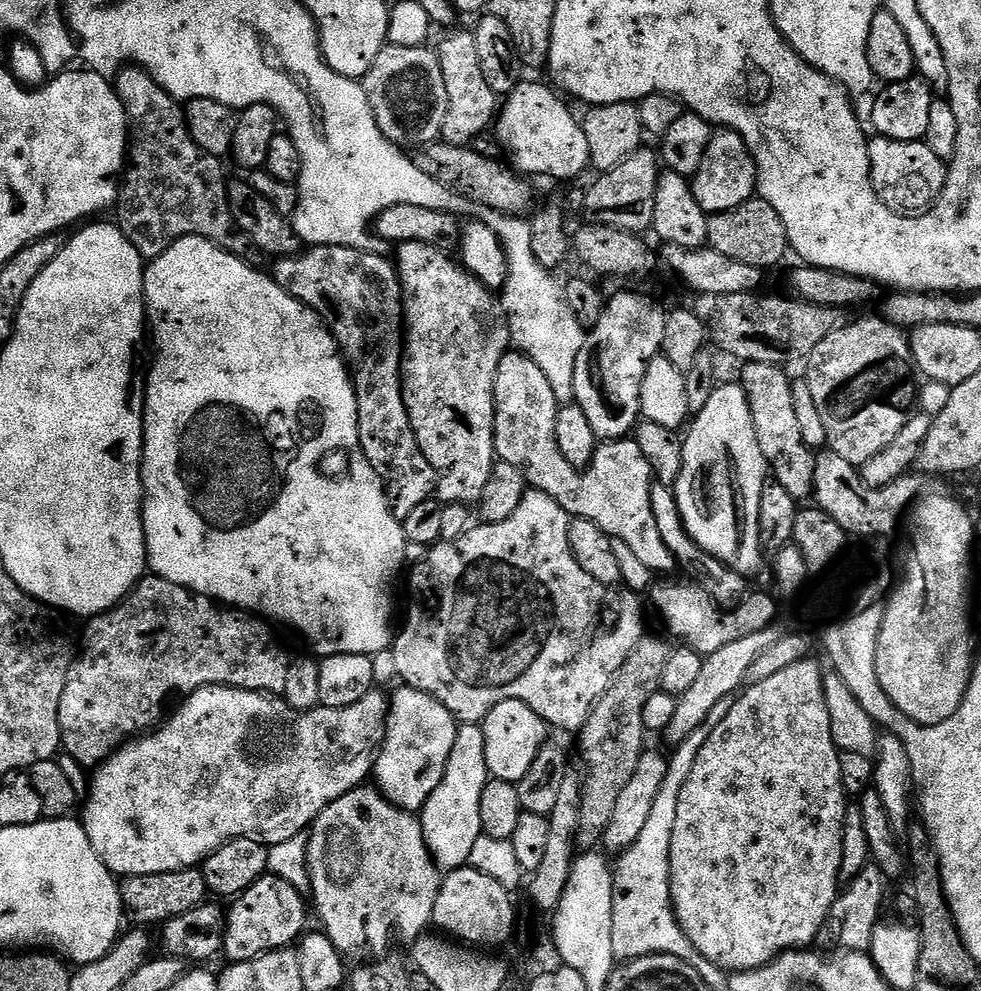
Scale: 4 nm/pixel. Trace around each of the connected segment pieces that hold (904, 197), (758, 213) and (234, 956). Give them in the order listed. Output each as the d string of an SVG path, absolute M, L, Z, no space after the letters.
M876 138L869 143L868 158L872 185L878 198L892 212L920 214L935 201L944 188L946 164L930 150L927 142L898 142Z
M759 198L747 200L742 206L738 206L729 212L717 212L708 217L708 243L707 247L713 248L718 254L726 254L726 258L734 258L734 262L746 262L746 266L769 270L775 264L784 260L784 255L789 255L788 235L786 226L782 226L782 218L778 218L778 210L770 206L770 202Z
M265 874L261 880L254 882L254 886L235 897L231 904L232 909L227 909L224 921L222 949L223 955L228 955L227 959L231 963L246 962L258 958L264 952L295 945L305 935L304 923L308 920L308 912L310 916L305 893L278 876Z

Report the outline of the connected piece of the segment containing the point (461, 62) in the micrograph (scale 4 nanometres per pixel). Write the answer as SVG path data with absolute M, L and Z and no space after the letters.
M475 31L450 33L438 47L436 57L442 66L442 82L446 82L446 122L442 122L440 131L443 143L471 145L493 127L498 116L497 94L490 90L482 75L482 62L478 62Z

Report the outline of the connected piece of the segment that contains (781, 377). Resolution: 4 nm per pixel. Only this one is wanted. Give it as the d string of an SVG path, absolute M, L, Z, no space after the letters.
M744 364L741 367L739 383L744 385L744 393L750 406L750 418L754 418L754 430L758 438L758 446L762 446L764 463L771 479L780 484L784 490L798 502L811 497L814 493L814 470L816 469L816 456L813 449L806 446L806 441L802 439L800 423L794 411L794 391L793 381L788 381L788 376L783 367L778 364Z

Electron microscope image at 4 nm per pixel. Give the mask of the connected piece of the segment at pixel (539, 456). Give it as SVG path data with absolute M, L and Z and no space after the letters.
M509 350L498 362L498 374L494 378L494 402L496 403L496 454L510 466L522 470L526 482L538 492L550 494L558 506L567 510L569 517L594 522L613 540L626 542L634 555L640 559L653 574L668 572L677 567L675 557L666 546L662 534L658 534L658 522L654 522L654 510L650 506L650 494L654 483L654 473L650 462L646 462L646 454L638 447L634 438L610 440L601 443L598 455L584 468L575 468L562 458L562 450L558 450L558 442L554 438L554 422L558 405L554 398L554 390L550 390L550 381L542 374L542 366L534 362L522 352Z

